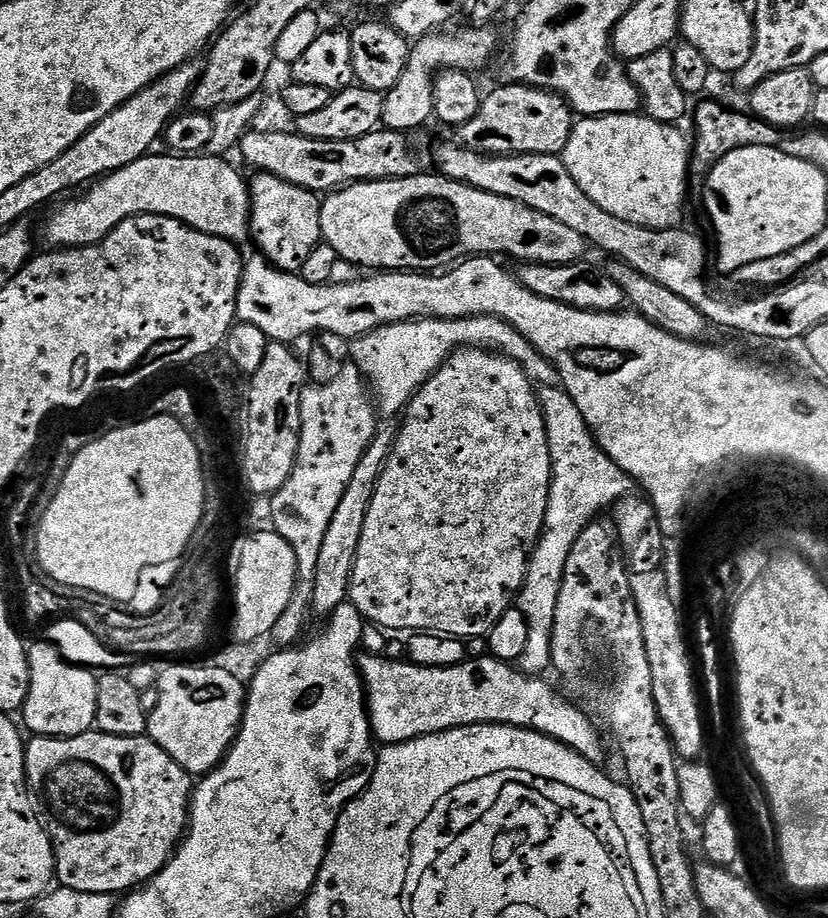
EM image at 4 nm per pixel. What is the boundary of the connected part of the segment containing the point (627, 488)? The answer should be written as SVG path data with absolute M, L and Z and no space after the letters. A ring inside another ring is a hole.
M541 387L538 399L550 450L552 481L548 487L544 526L532 548L532 555L528 557L524 584L518 593L518 609L525 616L529 637L514 664L523 676L540 678L545 675L544 671L552 668L554 610L558 610L558 594L562 590L562 574L566 574L566 558L570 558L570 550L574 550L574 542L578 542L578 534L582 534L584 527L597 519L596 512L615 505L624 496L633 495L638 485L601 451L587 422L574 406L574 400L563 387Z

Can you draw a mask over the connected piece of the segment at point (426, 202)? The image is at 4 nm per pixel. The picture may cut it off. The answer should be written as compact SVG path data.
M413 174L401 180L393 180L391 182L362 180L359 184L349 184L345 187L337 188L336 191L331 194L325 195L320 205L320 234L323 243L329 244L331 248L336 251L339 259L348 260L351 264L357 265L361 269L368 268L364 270L375 269L372 267L377 264L377 269L380 270L419 272L421 274L435 273L441 266L447 265L457 258L467 257L469 254L495 254L497 257L521 256L519 259L529 264L575 264L578 258L583 257L580 255L583 254L584 248L586 249L586 242L578 234L574 234L574 230L570 230L570 226L562 226L554 218L544 216L541 212L533 208L525 208L513 200L501 200L489 192L475 191L469 184L454 184L447 180L445 176L439 174L433 174L433 176L420 175L421 174Z

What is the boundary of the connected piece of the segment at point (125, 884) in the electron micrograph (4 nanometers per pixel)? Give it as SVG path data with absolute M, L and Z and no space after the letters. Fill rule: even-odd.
M93 730L77 736L32 736L24 749L24 761L26 762L26 778L34 785L35 791L36 788L40 791L40 796L44 799L44 808L48 811L46 827L48 837L52 839L52 849L56 859L55 879L59 887L78 890L86 894L117 894L116 892L124 894L129 890L135 890L147 884L152 877L163 870L168 864L168 859L172 857L172 853L176 851L180 841L184 838L194 791L193 777L189 776L188 771L182 766L178 766L178 762L174 762L174 758L170 758L170 754L166 754L166 750L159 748L147 735L115 736Z

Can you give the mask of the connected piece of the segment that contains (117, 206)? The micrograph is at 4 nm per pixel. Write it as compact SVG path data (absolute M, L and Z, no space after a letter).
M207 154L156 155L146 155L138 162L130 162L130 166L95 181L91 187L77 195L81 195L77 200L65 199L60 202L65 202L65 204L57 203L51 209L53 212L49 214L48 221L44 224L44 236L52 243L49 245L63 250L85 248L96 244L113 232L128 216L169 216L180 220L183 224L190 225L199 232L205 232L211 236L221 236L223 240L241 242L240 240L247 241L249 239L250 197L248 184L236 173L234 165L227 164L229 161L225 157Z

